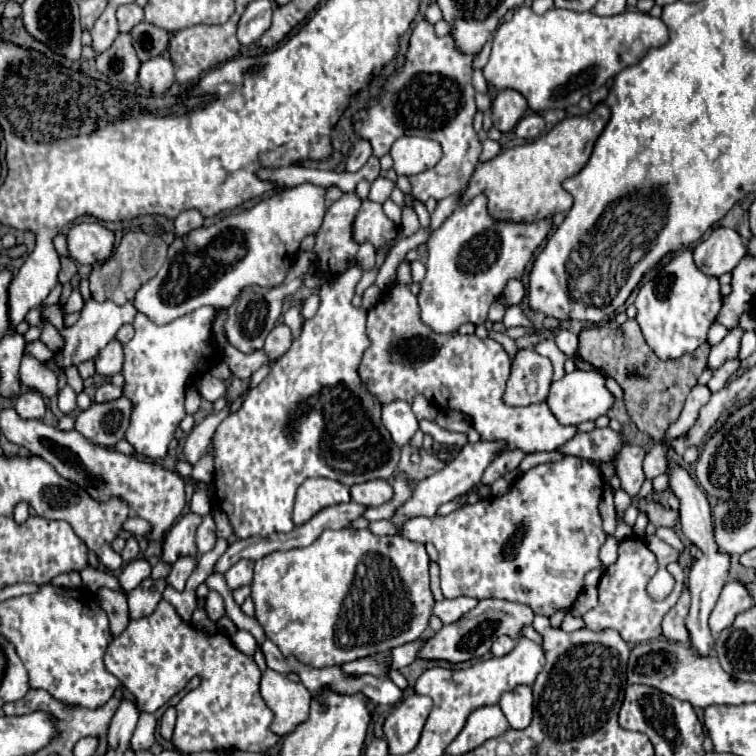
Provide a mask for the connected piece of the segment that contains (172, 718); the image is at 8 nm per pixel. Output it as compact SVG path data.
M168 707L166 713L162 715L162 721L160 721L160 735L165 740L170 741L172 733L174 733L174 727L176 725L176 709L174 707Z

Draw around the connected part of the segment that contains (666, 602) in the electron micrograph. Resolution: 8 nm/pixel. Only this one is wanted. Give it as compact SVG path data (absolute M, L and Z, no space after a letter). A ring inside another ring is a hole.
M628 537L620 543L618 553L620 553L618 561L612 563L604 571L604 575L598 583L598 607L590 609L582 619L586 621L586 627L592 631L602 631L608 627L616 629L622 635L622 639L632 645L658 639L662 635L662 629L660 629L662 617L676 605L676 601L684 589L684 571L678 563L670 563L668 571L674 575L676 587L666 599L654 601L646 593L646 585L648 585L650 577L658 571L658 563L656 563L656 557L652 555L652 551L648 551L646 543L640 537Z

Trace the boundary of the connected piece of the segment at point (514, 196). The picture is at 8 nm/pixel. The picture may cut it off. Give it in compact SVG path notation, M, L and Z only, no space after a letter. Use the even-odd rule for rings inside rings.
M600 103L586 117L566 117L544 137L532 143L506 149L498 157L480 163L468 187L460 195L462 205L482 193L488 197L488 213L496 221L514 223L536 223L552 217L554 213L566 213L572 207L572 195L562 189L562 181L566 177L576 175L588 163L594 143L604 131L608 119L610 109L604 103Z

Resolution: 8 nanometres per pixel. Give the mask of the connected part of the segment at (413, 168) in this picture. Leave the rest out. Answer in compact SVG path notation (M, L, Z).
M400 137L392 145L390 155L394 159L396 175L410 177L410 175L416 175L434 167L442 157L442 149L432 139Z

